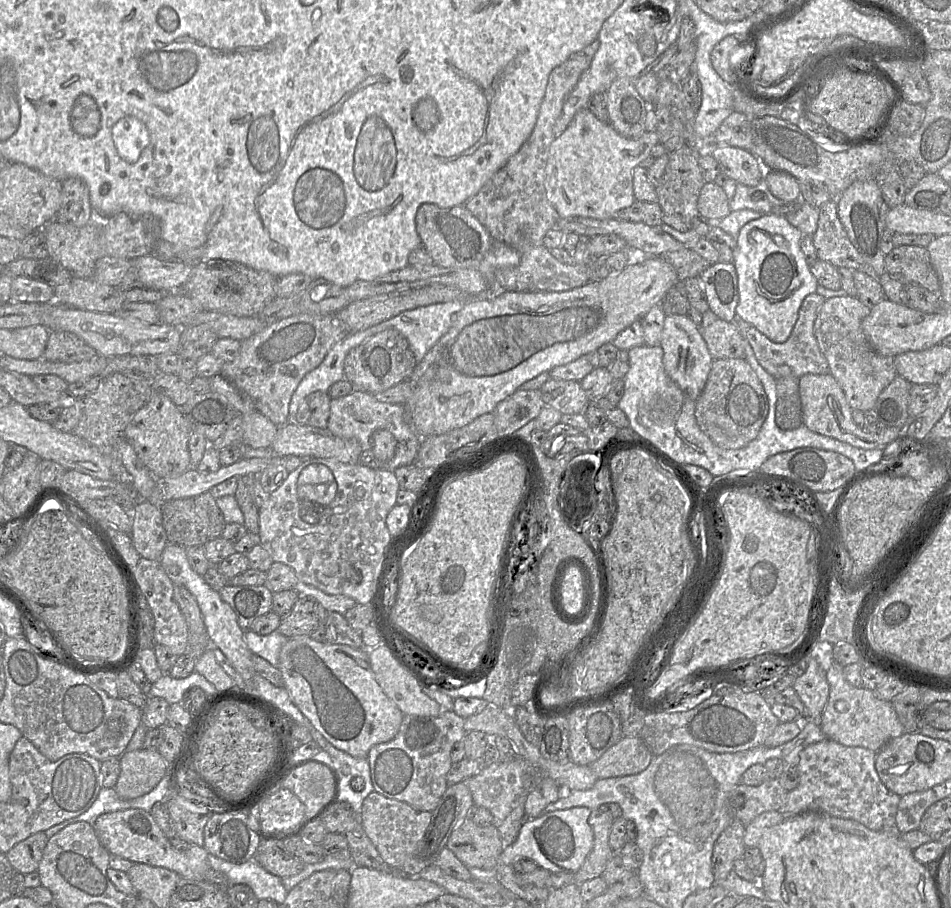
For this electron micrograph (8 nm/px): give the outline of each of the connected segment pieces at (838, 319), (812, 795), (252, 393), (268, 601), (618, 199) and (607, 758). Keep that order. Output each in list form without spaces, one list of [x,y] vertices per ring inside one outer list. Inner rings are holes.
[[[856,296],[830,297],[824,300],[814,323],[814,335],[828,362],[829,373],[842,388],[853,410],[873,409],[880,393],[897,376],[894,357],[877,353],[862,331],[862,320],[869,314],[870,309]]]
[[[825,739],[800,752],[797,771],[799,783],[788,792],[782,812],[785,816],[799,813],[825,813],[852,819],[871,830],[893,830],[900,795],[890,791],[875,768],[876,751],[845,746]]]
[[[298,313],[270,323],[262,331],[242,340],[238,355],[234,360],[224,363],[220,374],[245,393],[257,411],[275,425],[282,426],[288,422],[291,398],[303,377],[317,368],[330,349],[348,334],[335,314]]]
[[[225,586],[219,592],[221,599],[234,611],[237,623],[243,630],[249,630],[252,622],[261,615],[272,611],[273,592],[266,586]]]
[[[588,108],[576,113],[573,120],[550,145],[549,158],[545,169],[545,188],[549,202],[560,218],[588,217],[599,220],[616,218],[621,209],[635,202],[633,172],[649,157],[652,148],[659,143],[656,132],[645,131],[639,138],[621,136],[610,123],[600,121]]]
[[[639,736],[622,737],[589,766],[598,779],[604,779],[638,774],[648,767],[652,758]]]

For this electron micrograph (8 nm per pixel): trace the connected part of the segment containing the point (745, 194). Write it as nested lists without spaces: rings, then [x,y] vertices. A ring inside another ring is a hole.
[[[765,177],[754,187],[737,183],[734,197],[730,200],[730,211],[753,210],[761,214],[773,214],[779,205],[789,204],[774,197]]]

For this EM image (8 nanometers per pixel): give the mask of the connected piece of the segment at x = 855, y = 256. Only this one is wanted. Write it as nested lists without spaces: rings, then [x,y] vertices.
[[[831,199],[819,208],[818,225],[812,239],[818,259],[837,268],[867,270],[863,257],[851,243],[838,217],[837,199]]]

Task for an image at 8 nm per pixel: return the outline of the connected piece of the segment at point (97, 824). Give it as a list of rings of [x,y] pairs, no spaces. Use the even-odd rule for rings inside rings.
[[[131,808],[100,815],[92,825],[97,838],[110,853],[133,863],[142,863],[155,867],[163,867],[176,872],[181,878],[204,880],[210,870],[208,852],[202,846],[191,845],[187,850],[178,851],[172,847],[150,812],[143,809]]]

